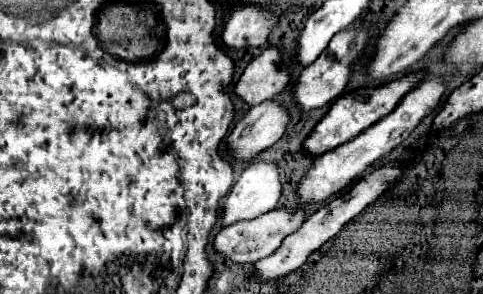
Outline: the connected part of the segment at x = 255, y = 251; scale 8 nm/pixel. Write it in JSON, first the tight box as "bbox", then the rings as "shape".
{"bbox":[214,207,306,263],"shape":[[[276,207],[252,221],[240,221],[234,223],[232,227],[224,227],[216,239],[214,239],[214,249],[218,253],[222,253],[224,257],[230,257],[236,263],[254,263],[260,261],[268,255],[272,255],[276,251],[276,247],[284,241],[284,237],[288,237],[292,231],[298,231],[300,223],[304,223],[306,219],[306,209],[284,209],[284,207]]]}

